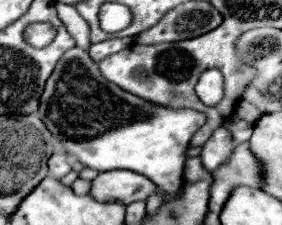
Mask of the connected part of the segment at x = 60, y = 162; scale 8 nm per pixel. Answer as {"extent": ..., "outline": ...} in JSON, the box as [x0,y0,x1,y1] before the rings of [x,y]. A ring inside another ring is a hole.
{"extent":[48,153,72,179],"outline":[[[54,153],[48,159],[48,169],[50,169],[50,175],[56,177],[56,179],[62,179],[64,175],[68,175],[72,171],[70,169],[70,163],[66,159],[66,153]]]}

